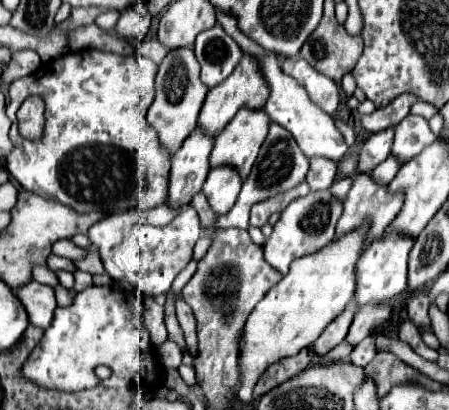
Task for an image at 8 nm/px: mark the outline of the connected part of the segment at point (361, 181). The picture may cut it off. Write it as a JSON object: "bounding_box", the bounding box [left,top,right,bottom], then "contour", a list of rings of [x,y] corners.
{"bounding_box":[335,174,403,246],"contour":[[[359,174],[355,176],[353,180],[353,186],[345,198],[345,204],[343,204],[343,216],[339,218],[337,222],[337,230],[335,230],[335,240],[341,238],[343,234],[359,228],[361,224],[365,224],[369,220],[369,230],[367,230],[367,236],[365,236],[365,246],[369,246],[371,242],[375,242],[385,230],[387,226],[393,222],[393,218],[399,214],[401,206],[403,206],[403,194],[389,194],[385,186],[377,186],[369,174]]]}

